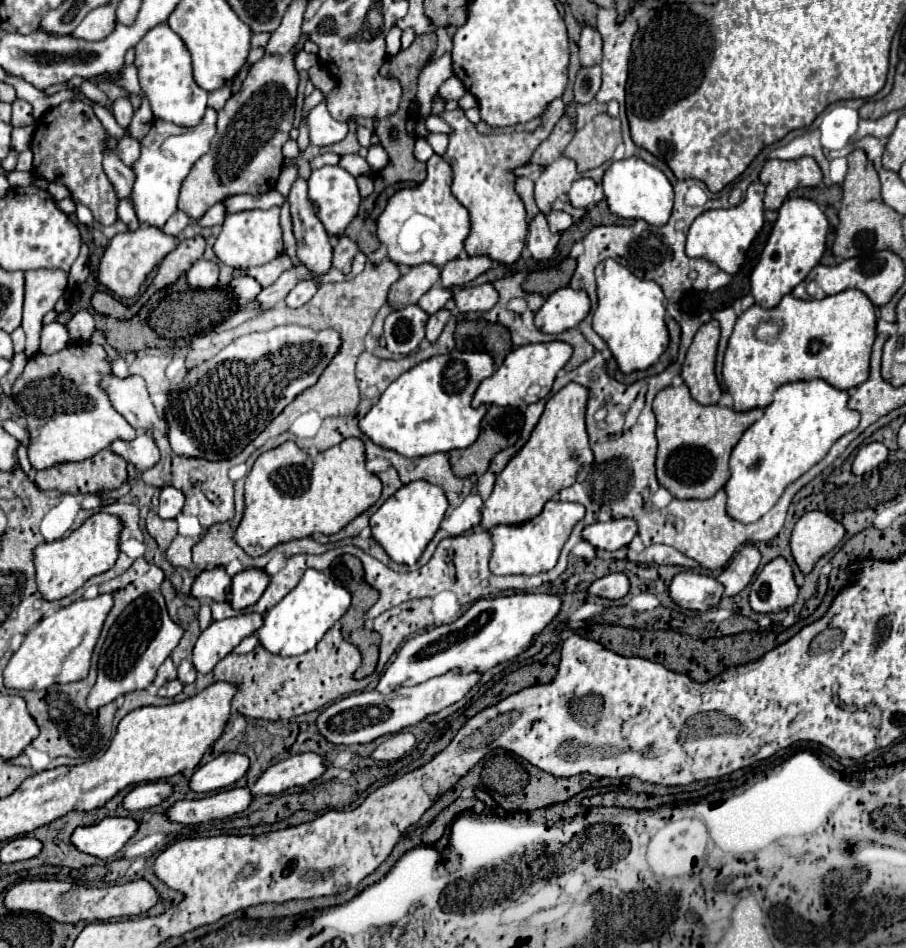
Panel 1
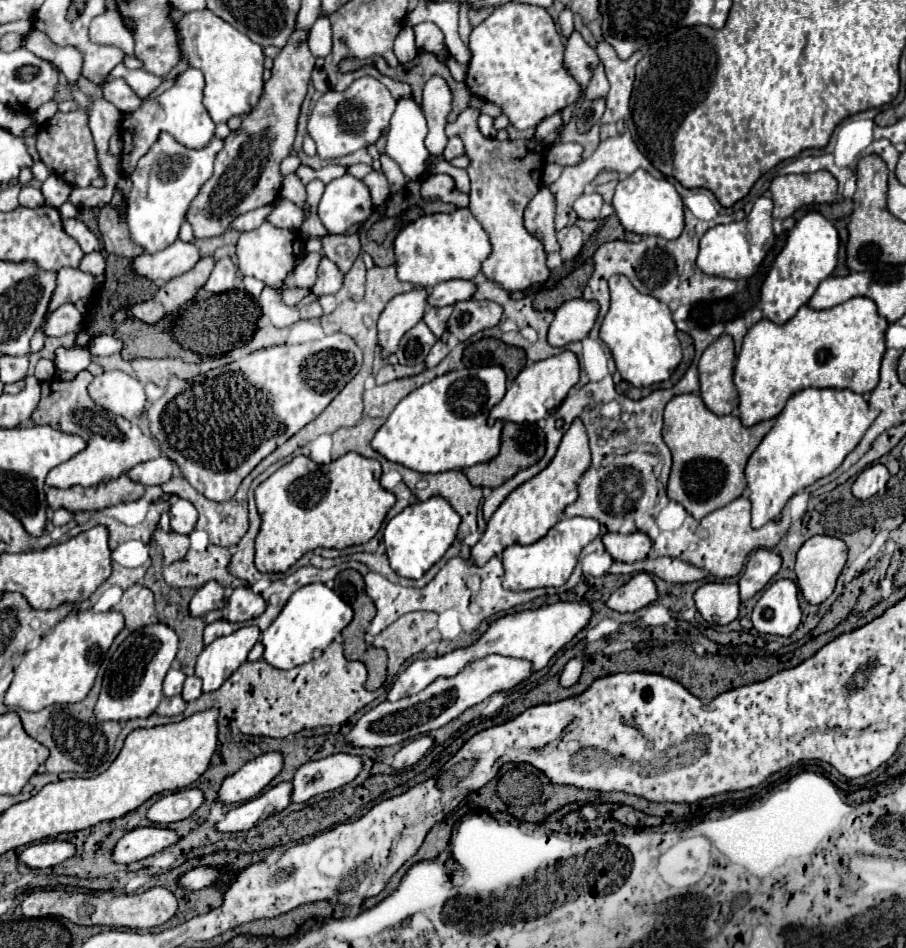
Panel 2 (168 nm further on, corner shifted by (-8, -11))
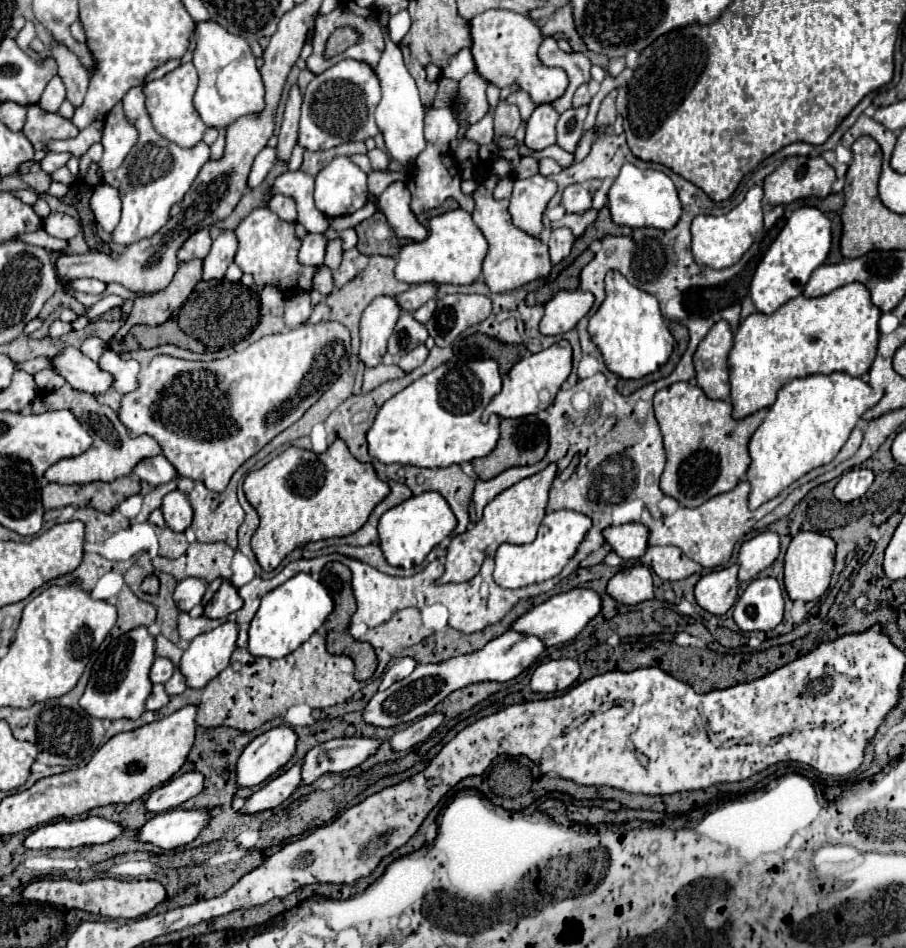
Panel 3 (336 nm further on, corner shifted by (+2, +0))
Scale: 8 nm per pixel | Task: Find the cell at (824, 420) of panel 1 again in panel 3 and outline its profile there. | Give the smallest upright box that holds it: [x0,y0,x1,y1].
[746,373,884,509]

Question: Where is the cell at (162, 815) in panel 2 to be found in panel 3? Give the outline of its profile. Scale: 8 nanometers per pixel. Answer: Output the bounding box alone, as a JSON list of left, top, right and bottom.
[146,771,204,813]

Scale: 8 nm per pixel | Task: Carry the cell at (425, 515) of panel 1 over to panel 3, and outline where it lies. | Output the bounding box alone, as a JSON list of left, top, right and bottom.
[378,491,456,569]

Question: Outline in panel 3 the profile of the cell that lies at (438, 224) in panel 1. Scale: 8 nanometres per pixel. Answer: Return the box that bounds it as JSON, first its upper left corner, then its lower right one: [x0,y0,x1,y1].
[396,209,488,285]

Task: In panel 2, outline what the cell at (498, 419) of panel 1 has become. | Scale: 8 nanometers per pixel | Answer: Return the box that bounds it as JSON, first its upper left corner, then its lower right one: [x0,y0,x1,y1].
[462,422,544,488]

